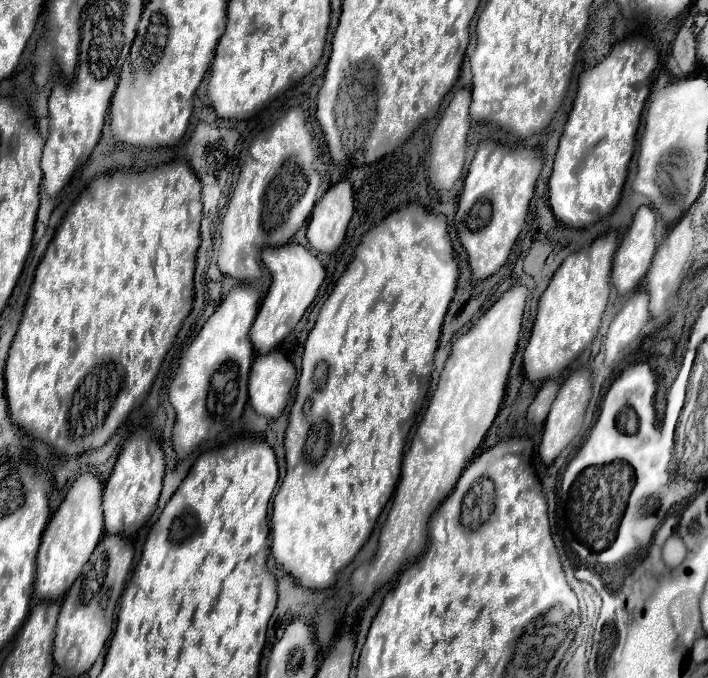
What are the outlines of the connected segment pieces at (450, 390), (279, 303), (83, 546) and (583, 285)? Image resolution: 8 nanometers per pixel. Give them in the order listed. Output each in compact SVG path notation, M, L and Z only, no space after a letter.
M513 286L469 328L467 334L453 342L451 356L439 378L439 386L433 392L429 408L403 458L401 480L395 490L387 522L381 530L375 558L361 564L351 574L351 596L343 604L345 616L355 616L361 608L365 608L375 592L387 584L403 564L417 558L425 550L431 514L451 494L461 472L473 460L475 450L483 442L499 412L513 354L519 342L525 298L527 288Z
M285 244L281 248L265 248L261 260L271 272L271 288L259 308L259 314L251 328L251 342L259 354L269 354L277 344L281 344L289 332L297 326L309 304L315 300L319 286L325 278L325 268L315 254L299 244Z
M81 474L69 488L59 510L53 514L47 530L43 532L43 542L37 554L37 578L35 596L41 600L61 600L81 574L89 556L103 536L103 510L101 510L103 484L95 474Z
M599 236L583 254L573 252L555 272L551 284L539 298L539 312L531 338L523 352L523 370L531 382L557 378L593 342L609 298L611 262L617 250L617 236Z

